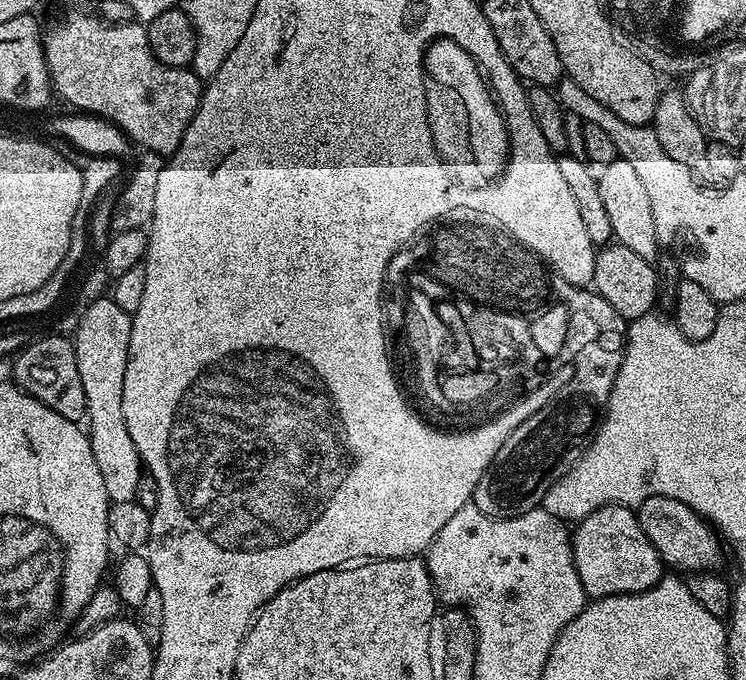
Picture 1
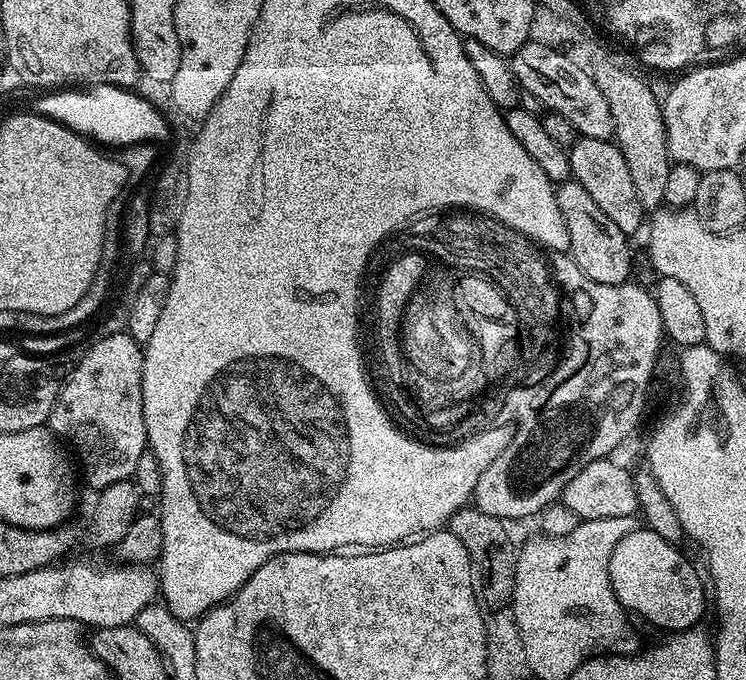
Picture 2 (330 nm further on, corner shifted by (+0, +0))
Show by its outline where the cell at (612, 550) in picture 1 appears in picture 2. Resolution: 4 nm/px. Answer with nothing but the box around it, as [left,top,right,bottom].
[608,530,706,633]

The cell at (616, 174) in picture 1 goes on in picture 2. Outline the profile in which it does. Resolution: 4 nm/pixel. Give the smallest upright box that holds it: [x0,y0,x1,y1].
[567,138,646,238]

